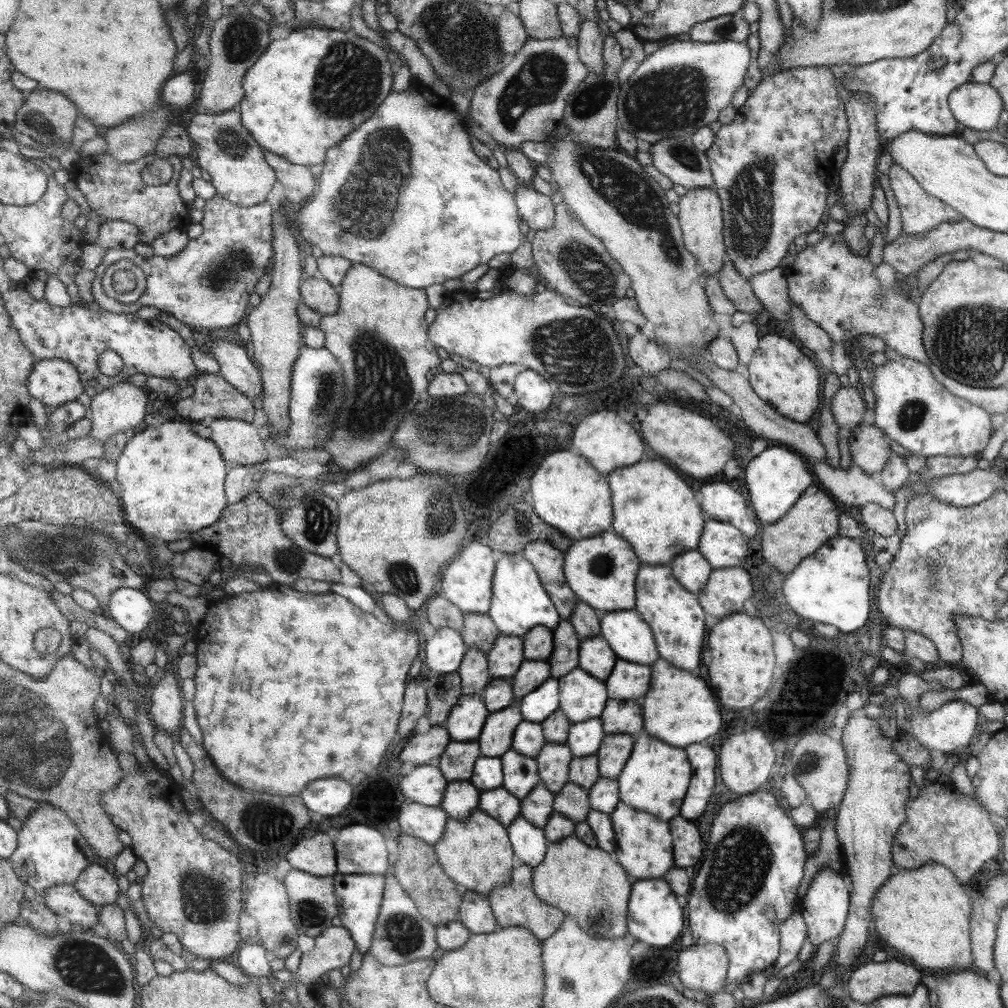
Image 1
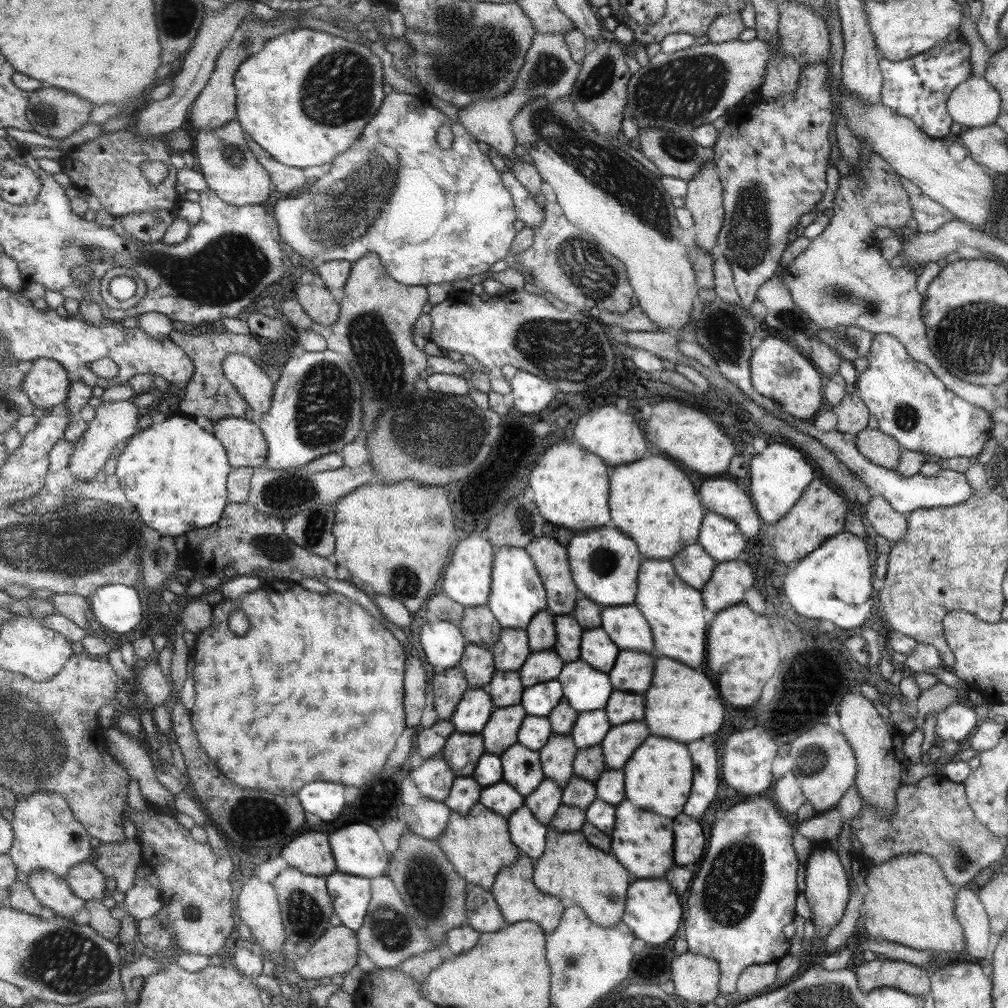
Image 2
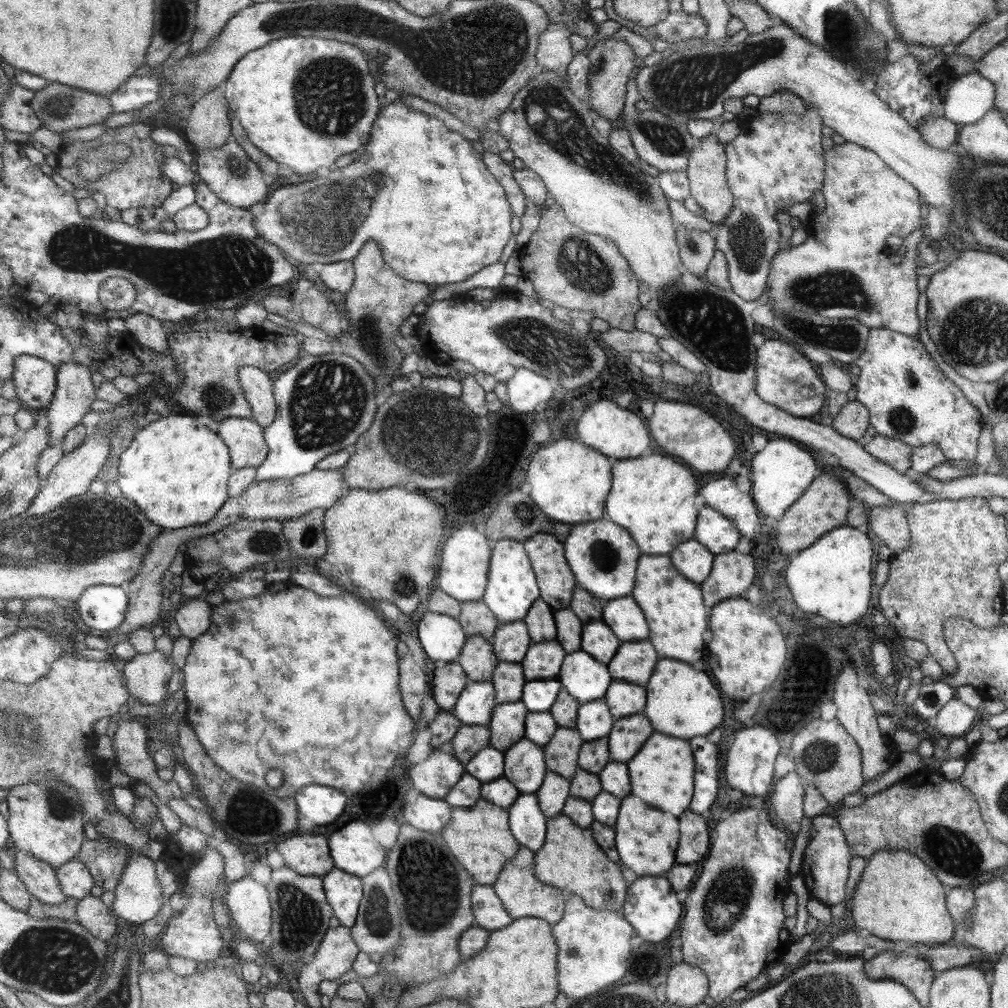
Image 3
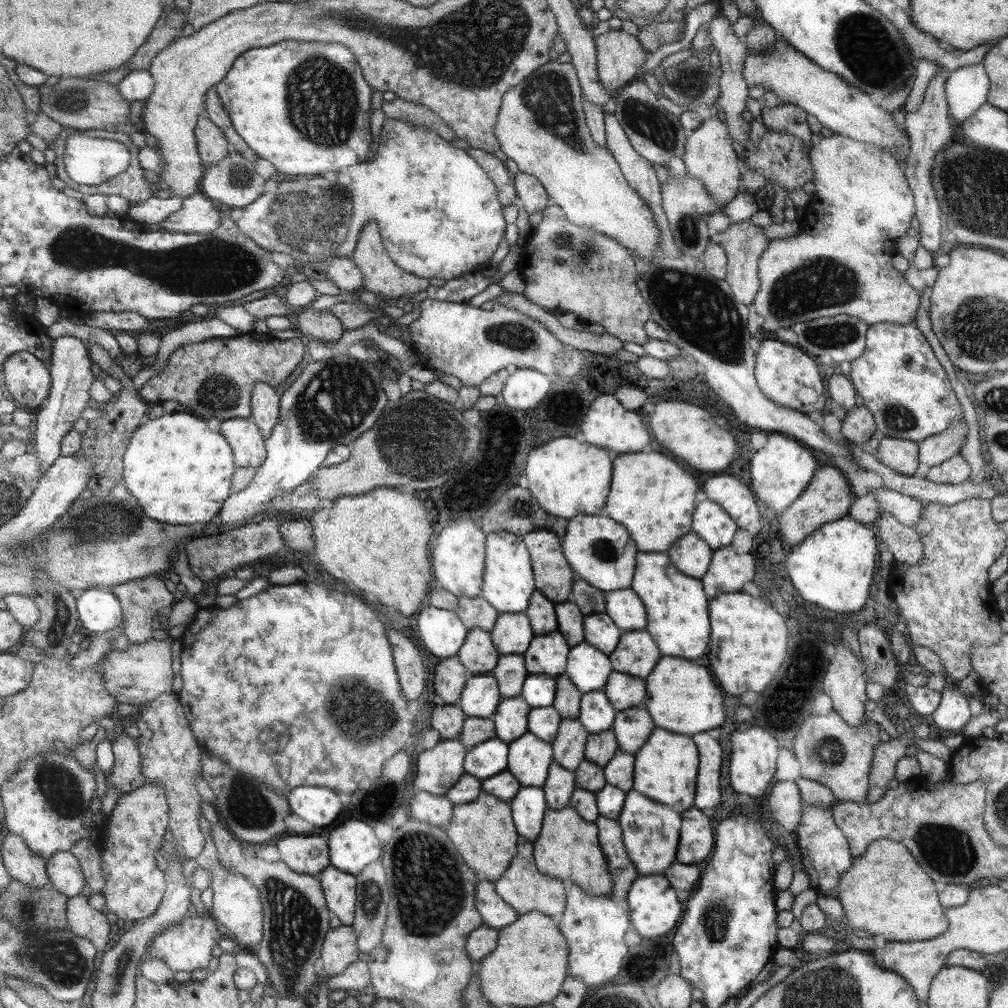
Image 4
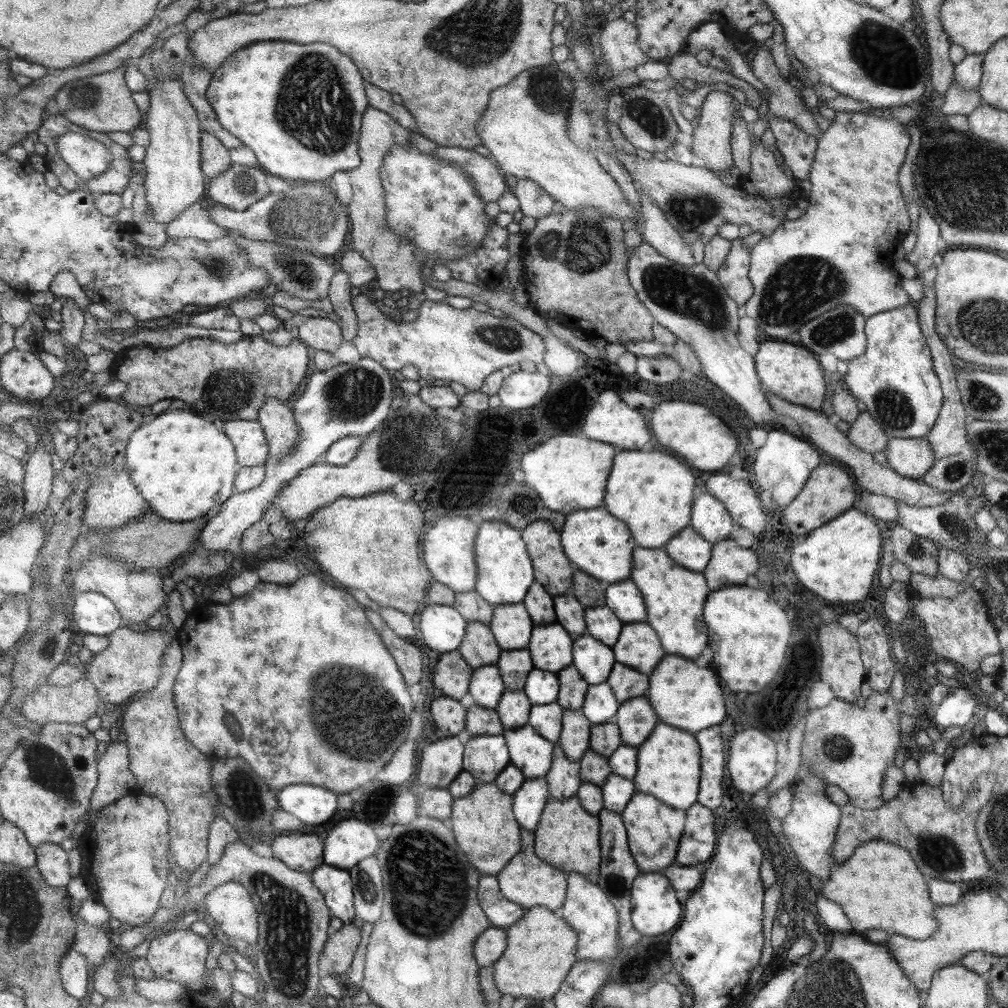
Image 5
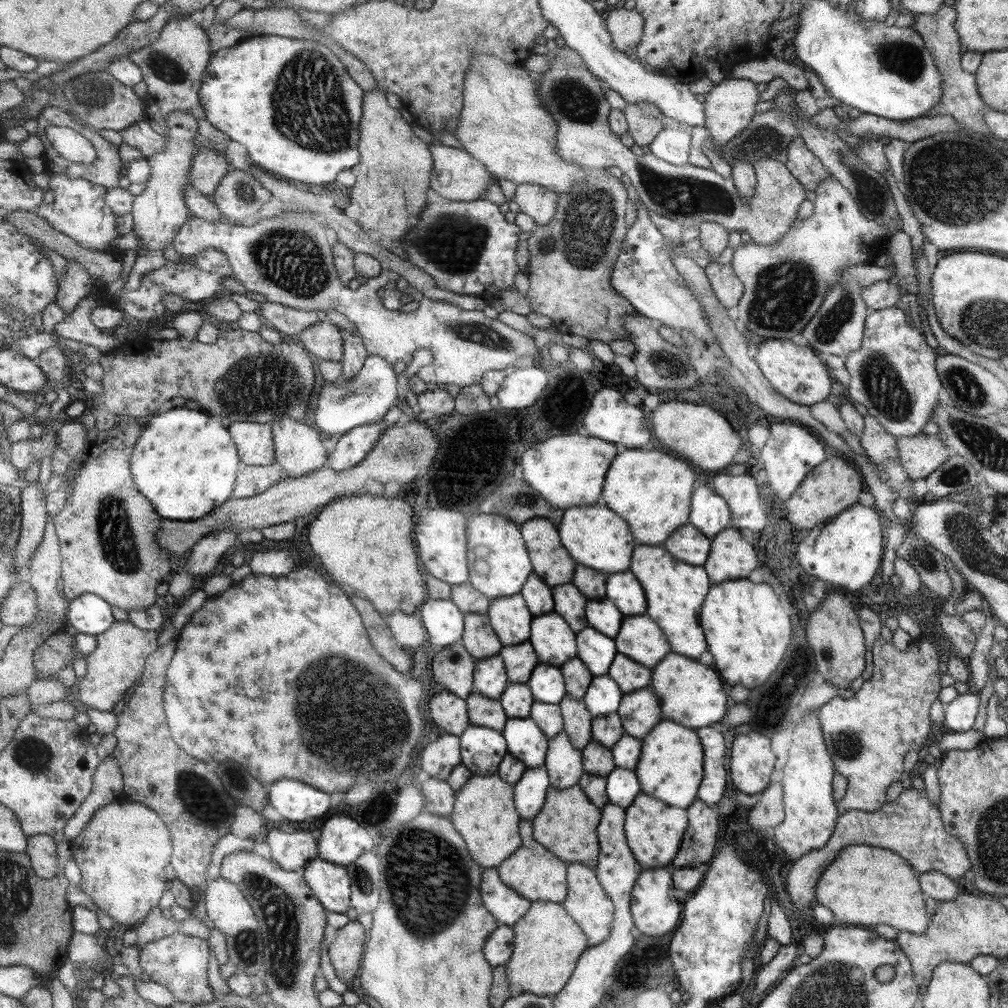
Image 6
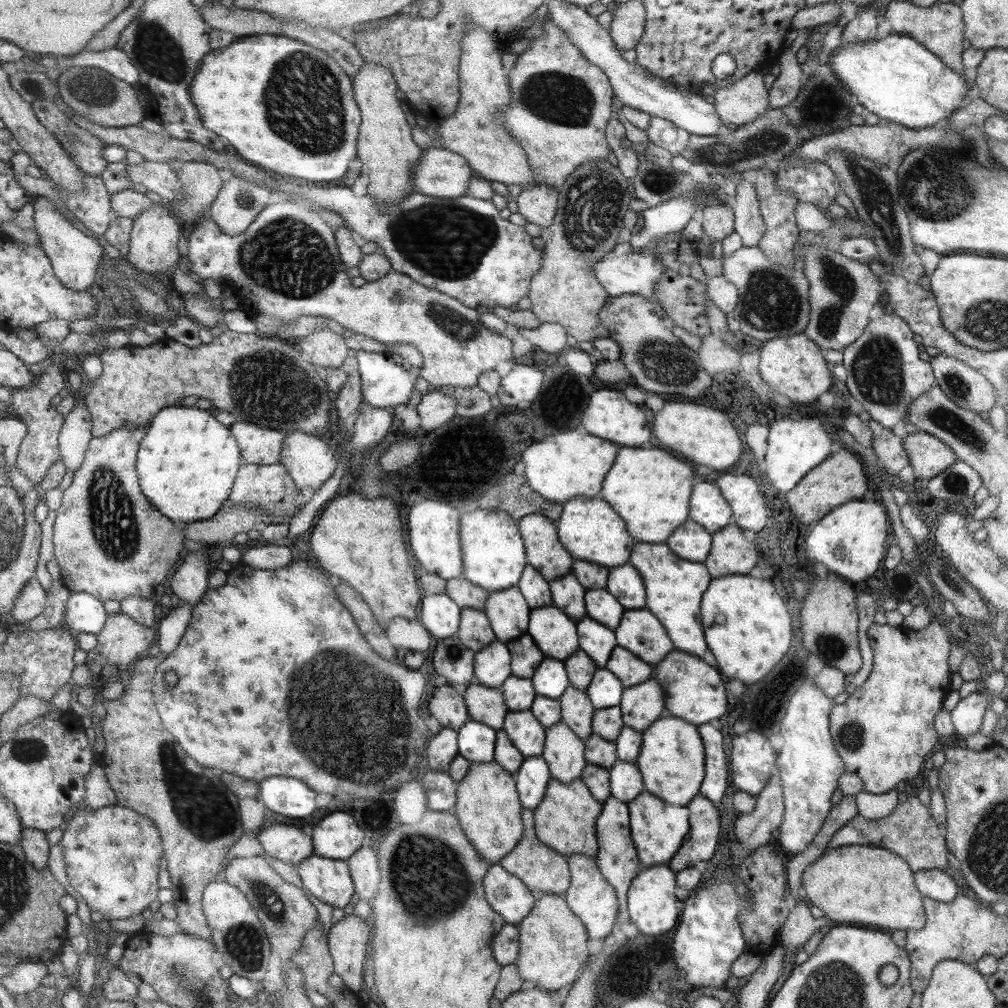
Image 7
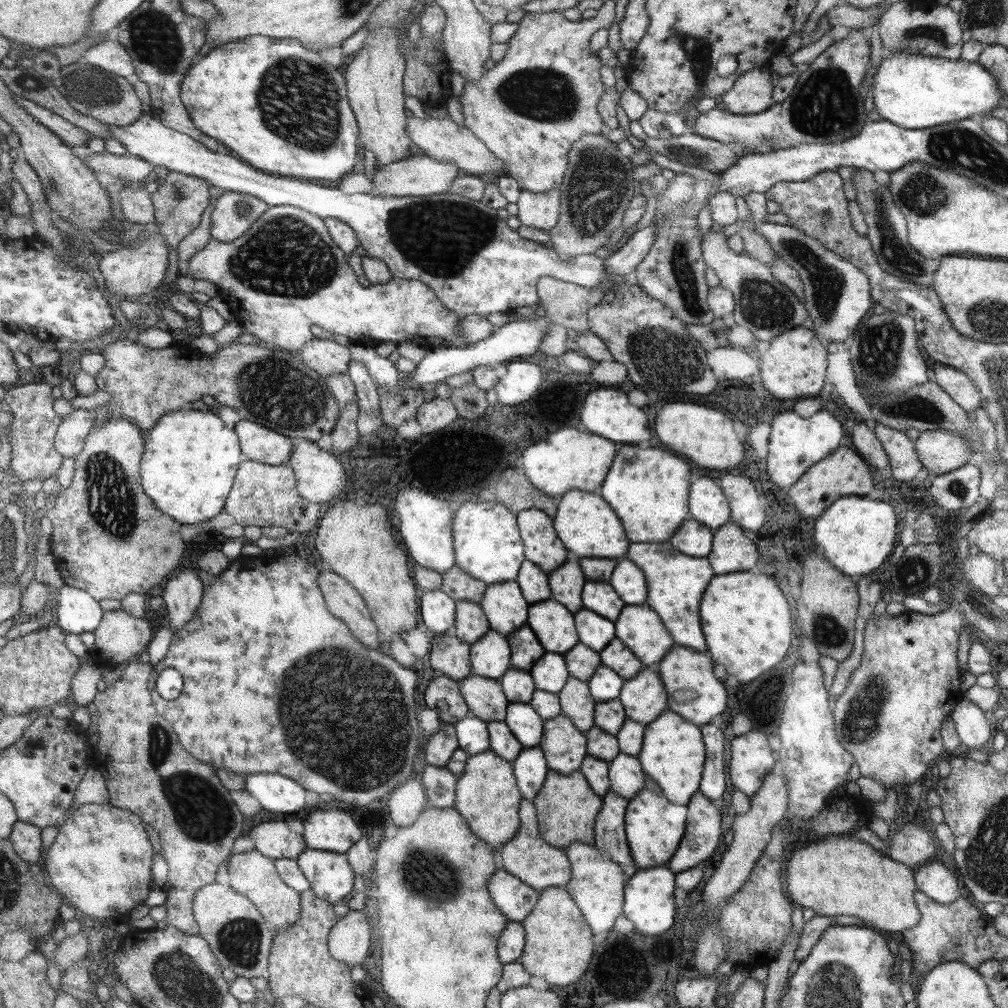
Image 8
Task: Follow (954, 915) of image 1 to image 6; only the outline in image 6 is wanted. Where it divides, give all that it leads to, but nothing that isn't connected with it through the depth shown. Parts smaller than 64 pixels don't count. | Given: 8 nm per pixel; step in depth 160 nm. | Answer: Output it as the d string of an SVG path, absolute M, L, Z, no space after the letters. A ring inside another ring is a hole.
M855 844L843 848L820 872L815 898L818 904L830 910L834 925L873 928L876 924L887 924L897 931L918 935L928 928L918 874L907 860L887 848Z

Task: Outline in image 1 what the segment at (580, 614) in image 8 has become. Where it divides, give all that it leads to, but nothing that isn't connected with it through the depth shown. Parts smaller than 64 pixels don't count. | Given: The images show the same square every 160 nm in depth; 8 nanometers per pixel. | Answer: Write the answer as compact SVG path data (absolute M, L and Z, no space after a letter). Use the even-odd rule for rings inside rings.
M580 666L575 667L558 680L560 689L560 706L558 709L564 712L570 724L598 717L604 707L607 706L609 696L604 681L597 680L597 677L585 672Z

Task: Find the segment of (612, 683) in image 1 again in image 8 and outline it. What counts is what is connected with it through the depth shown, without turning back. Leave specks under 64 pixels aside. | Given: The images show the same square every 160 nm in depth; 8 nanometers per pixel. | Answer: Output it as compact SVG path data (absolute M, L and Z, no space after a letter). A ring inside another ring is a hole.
M647 604L625 605L615 619L615 638L645 666L659 663L673 646L671 634Z

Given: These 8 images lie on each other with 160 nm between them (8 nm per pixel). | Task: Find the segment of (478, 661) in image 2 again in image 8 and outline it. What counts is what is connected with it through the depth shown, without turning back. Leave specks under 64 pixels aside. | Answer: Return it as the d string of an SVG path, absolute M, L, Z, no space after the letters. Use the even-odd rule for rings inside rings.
M456 601L456 636L469 645L476 644L492 629L480 603Z

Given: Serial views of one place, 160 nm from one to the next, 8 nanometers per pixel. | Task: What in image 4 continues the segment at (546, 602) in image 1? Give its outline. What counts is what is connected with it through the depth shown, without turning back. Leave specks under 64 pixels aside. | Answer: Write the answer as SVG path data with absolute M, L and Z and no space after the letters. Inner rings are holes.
M511 532L488 534L486 543L486 570L481 596L485 597L501 613L526 612L536 588L536 576L532 556L524 536Z

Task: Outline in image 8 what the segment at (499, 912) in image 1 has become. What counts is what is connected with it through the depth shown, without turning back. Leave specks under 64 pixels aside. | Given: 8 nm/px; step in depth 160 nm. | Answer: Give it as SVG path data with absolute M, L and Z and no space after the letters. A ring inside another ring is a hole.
M523 799L520 804L521 826L519 832L507 844L498 851L500 867L513 876L525 881L525 884L532 885L538 891L547 886L564 886L571 878L571 865L563 850L549 846L543 839L540 831L540 820L538 819L537 807L534 801Z

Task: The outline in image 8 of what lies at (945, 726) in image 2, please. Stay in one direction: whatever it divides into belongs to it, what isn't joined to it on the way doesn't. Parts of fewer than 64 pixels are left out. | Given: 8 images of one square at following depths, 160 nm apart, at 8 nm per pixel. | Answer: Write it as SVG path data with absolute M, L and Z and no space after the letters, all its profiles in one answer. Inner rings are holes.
M962 700L949 716L953 721L961 744L967 748L980 748L991 738L991 728L983 718L983 711L975 708L973 703Z

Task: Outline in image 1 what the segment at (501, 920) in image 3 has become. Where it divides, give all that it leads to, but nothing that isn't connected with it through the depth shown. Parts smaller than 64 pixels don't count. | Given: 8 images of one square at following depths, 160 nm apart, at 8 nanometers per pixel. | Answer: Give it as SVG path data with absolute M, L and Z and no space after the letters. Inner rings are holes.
M464 891L460 920L475 934L489 934L498 929L490 897L475 891Z

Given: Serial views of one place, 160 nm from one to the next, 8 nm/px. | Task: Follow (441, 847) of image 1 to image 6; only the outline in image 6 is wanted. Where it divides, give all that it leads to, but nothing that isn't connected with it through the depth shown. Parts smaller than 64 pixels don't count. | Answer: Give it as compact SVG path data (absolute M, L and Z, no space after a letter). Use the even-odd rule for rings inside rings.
M498 773L491 776L474 774L471 780L456 792L456 805L449 818L464 836L473 858L485 869L498 868L524 843L520 833L523 818L517 810L515 785L503 780Z

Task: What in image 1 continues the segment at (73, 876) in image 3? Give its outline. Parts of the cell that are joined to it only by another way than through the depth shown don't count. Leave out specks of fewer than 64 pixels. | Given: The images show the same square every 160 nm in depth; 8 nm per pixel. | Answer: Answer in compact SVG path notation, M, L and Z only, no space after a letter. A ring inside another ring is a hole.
M99 860L81 872L74 885L97 907L115 904L117 898L123 895L125 886L122 880L106 870L104 863Z

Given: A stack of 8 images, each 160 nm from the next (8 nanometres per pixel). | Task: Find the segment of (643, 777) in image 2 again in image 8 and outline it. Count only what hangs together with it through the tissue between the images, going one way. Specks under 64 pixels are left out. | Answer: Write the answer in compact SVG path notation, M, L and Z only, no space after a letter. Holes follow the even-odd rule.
M664 712L645 725L637 758L645 772L646 789L653 788L653 792L678 805L687 804L691 794L697 792L699 776L703 768L703 742L701 742L699 728L679 718L679 714Z

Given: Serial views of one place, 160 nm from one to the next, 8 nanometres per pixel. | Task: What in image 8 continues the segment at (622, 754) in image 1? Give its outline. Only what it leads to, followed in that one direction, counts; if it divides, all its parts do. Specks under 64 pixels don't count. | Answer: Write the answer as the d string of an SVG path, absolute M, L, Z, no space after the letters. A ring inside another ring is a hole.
M647 669L637 672L621 687L620 703L627 718L645 726L655 720L668 706L668 696L657 671Z

